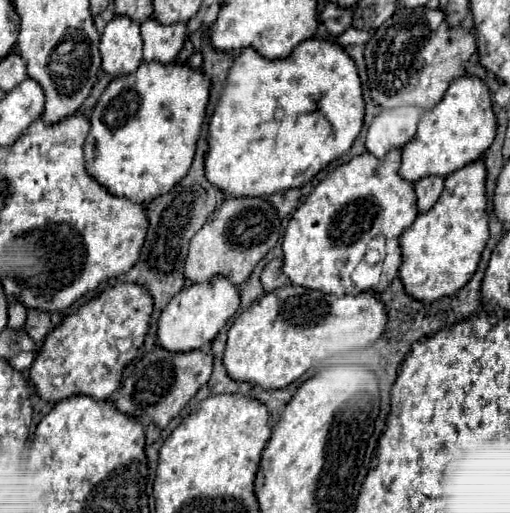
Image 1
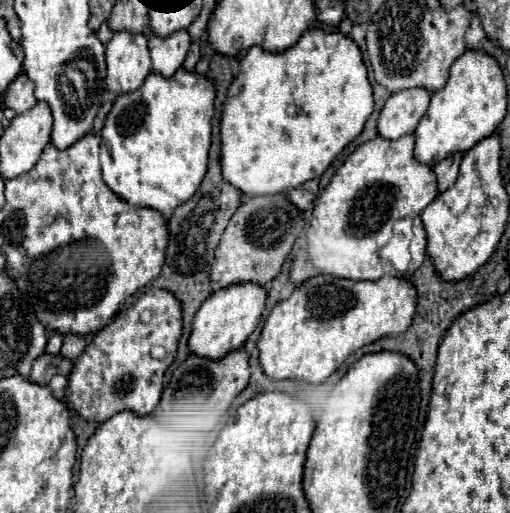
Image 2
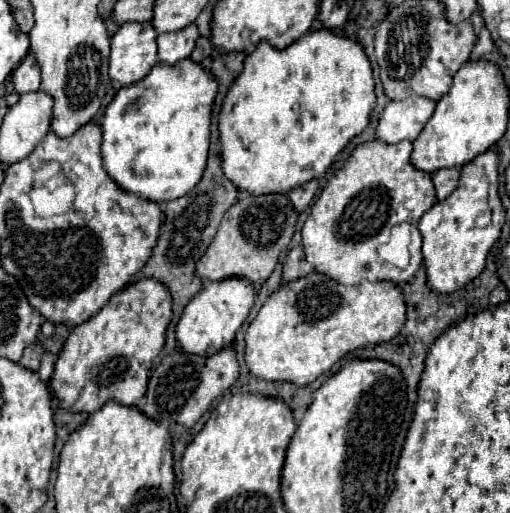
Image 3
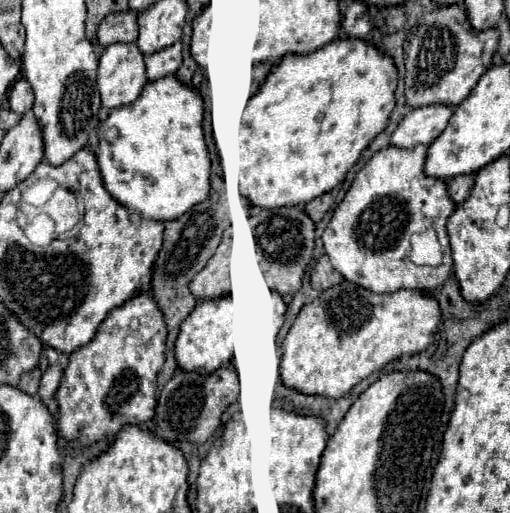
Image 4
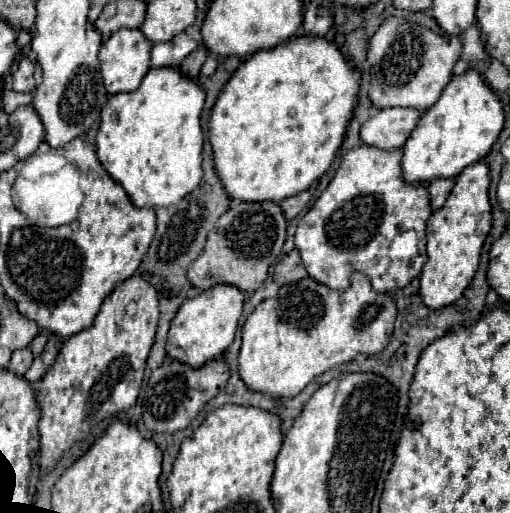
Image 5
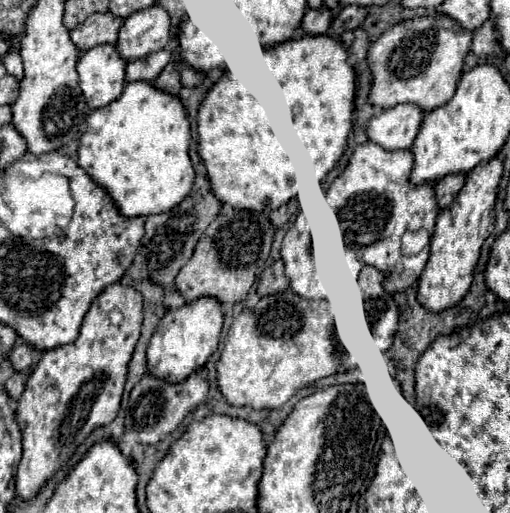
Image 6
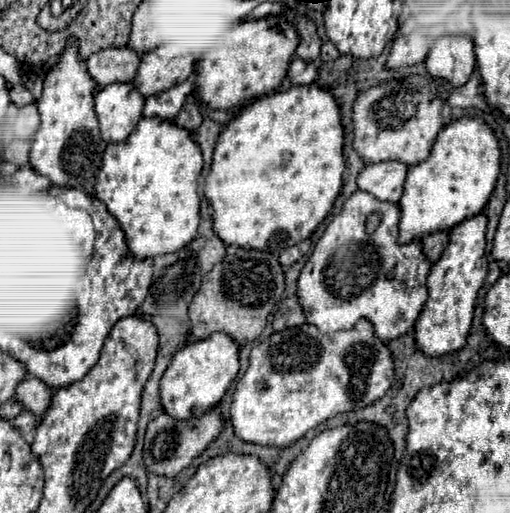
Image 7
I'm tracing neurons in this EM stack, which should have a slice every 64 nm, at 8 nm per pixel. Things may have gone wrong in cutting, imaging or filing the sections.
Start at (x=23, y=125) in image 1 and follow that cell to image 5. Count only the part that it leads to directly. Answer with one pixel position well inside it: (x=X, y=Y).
(x=17, y=141)

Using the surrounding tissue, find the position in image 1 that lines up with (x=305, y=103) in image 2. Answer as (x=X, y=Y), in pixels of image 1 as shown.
(x=292, y=114)

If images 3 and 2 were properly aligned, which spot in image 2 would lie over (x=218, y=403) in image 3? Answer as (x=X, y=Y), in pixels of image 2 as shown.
(x=229, y=411)

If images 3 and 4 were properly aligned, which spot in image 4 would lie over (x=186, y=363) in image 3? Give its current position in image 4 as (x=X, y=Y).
(x=194, y=377)

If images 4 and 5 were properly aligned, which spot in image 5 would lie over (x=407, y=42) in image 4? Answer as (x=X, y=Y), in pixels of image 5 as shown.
(x=376, y=39)

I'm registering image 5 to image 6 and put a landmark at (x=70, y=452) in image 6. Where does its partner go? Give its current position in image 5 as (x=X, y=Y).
(x=87, y=442)

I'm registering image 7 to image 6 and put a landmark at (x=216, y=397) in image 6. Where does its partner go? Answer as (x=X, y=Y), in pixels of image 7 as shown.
(x=235, y=429)

